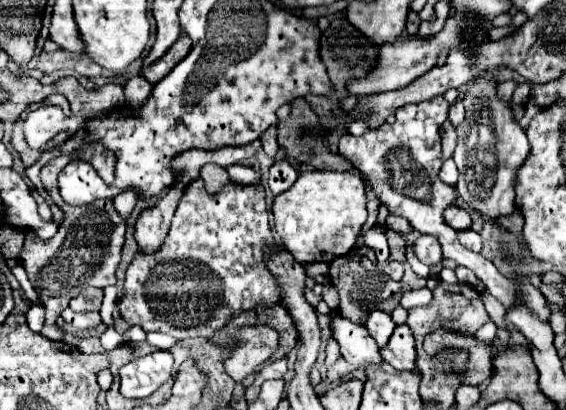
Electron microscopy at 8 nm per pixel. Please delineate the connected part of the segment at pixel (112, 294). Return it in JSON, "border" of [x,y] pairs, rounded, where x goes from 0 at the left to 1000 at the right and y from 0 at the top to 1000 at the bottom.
{"border":[[[193,698],[186,702],[186,732],[182,732],[182,746],[178,746],[178,776],[186,790],[200,790],[200,776],[196,776],[196,761],[203,751],[203,737],[207,737],[207,702],[203,698]]]}

